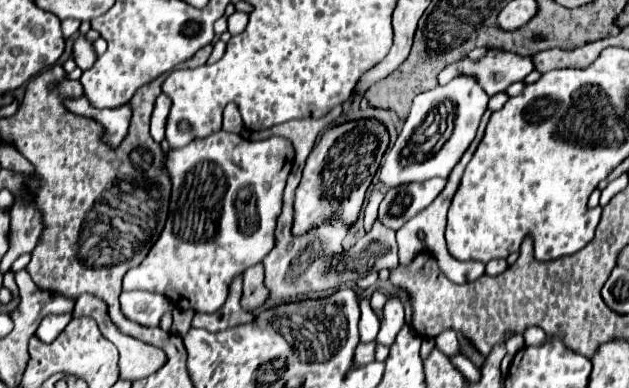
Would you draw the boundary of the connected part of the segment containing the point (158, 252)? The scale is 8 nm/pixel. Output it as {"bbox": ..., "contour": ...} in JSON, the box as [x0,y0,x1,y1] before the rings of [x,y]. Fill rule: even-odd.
{"bbox":[124,131,294,313],"contour":[[[216,131],[214,135],[208,135],[204,139],[196,139],[196,141],[192,141],[190,145],[186,145],[182,149],[168,149],[166,169],[170,171],[170,177],[172,177],[172,197],[170,197],[168,221],[166,221],[166,227],[164,227],[160,239],[154,243],[154,247],[146,255],[146,259],[138,267],[132,267],[124,275],[124,291],[132,291],[132,289],[152,291],[152,293],[160,293],[160,295],[168,297],[174,307],[186,305],[186,309],[200,311],[200,313],[218,311],[224,305],[226,297],[228,297],[228,283],[236,275],[246,271],[248,267],[260,263],[274,247],[274,229],[276,229],[278,215],[282,211],[282,191],[284,191],[284,185],[286,185],[286,177],[288,177],[288,173],[292,169],[292,159],[294,159],[294,147],[284,137],[270,137],[270,139],[264,139],[264,141],[248,141],[248,139],[242,139],[236,133],[226,133],[226,131]]]}

